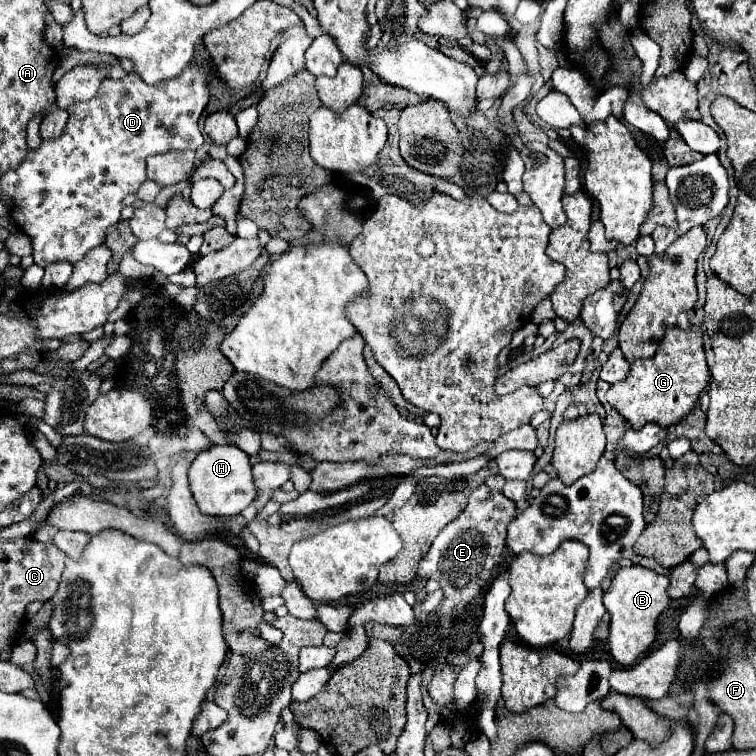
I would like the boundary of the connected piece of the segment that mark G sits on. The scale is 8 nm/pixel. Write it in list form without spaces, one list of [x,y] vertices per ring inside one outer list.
[[[667,327],[655,355],[651,359],[635,359],[629,375],[611,385],[607,391],[607,401],[631,423],[633,429],[641,429],[645,423],[671,427],[693,409],[693,405],[699,401],[697,395],[709,385],[709,379],[711,373],[705,361],[701,327]]]

